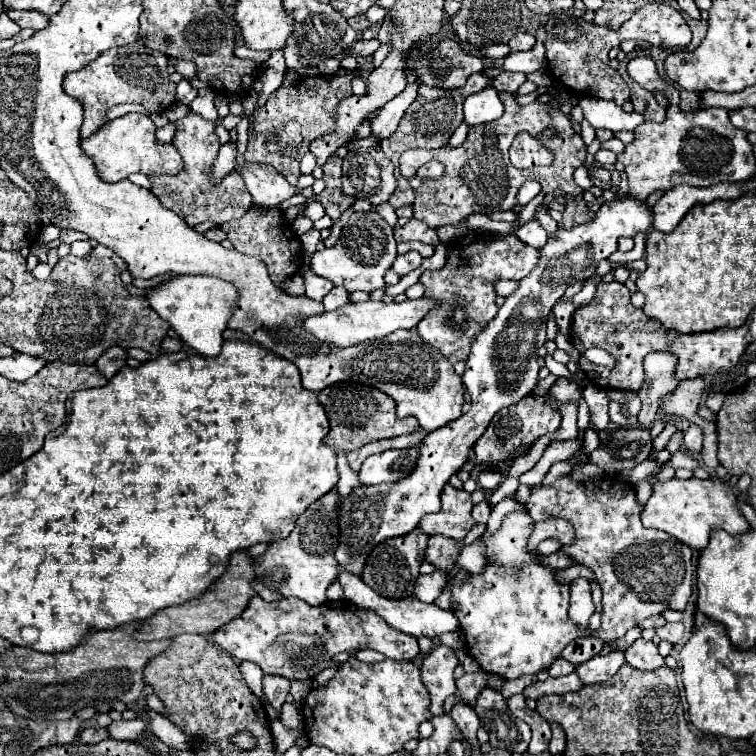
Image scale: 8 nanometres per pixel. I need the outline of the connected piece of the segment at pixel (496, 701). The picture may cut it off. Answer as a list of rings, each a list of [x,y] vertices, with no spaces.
[[[484,688],[474,706],[482,726],[490,734],[492,748],[502,748],[508,752],[524,754],[530,742],[530,730],[524,734],[516,724],[514,716],[510,714],[504,696],[498,690]]]

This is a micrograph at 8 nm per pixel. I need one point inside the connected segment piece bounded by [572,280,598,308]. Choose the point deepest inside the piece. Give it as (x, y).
(585, 296)

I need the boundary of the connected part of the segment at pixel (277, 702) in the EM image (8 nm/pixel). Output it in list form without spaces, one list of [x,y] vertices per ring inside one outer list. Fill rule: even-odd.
[[[264,676],[262,686],[264,686],[266,700],[280,714],[280,708],[286,702],[286,696],[288,696],[288,690],[290,690],[290,682],[286,678],[282,678],[282,676]]]

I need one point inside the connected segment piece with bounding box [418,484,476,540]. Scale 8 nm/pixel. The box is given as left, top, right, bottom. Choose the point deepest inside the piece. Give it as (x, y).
(454, 520)

